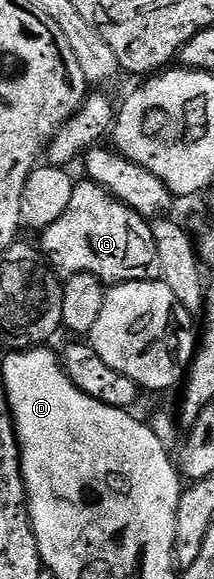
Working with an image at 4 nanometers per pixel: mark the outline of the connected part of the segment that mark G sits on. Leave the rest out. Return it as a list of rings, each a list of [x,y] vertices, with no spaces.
[[[88,179],[78,180],[73,187],[71,207],[51,227],[40,234],[39,248],[45,260],[54,270],[62,274],[90,273],[106,283],[124,283],[126,281],[156,281],[161,275],[159,251],[153,238],[152,224],[141,217],[120,199],[110,195],[101,185]]]

